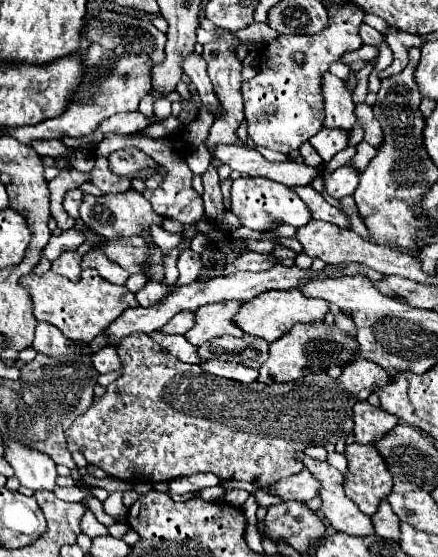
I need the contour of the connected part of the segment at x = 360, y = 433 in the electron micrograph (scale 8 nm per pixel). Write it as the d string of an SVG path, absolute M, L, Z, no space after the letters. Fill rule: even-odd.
M356 402L354 404L354 438L358 444L372 444L386 436L400 420L394 414L384 412L372 404Z

